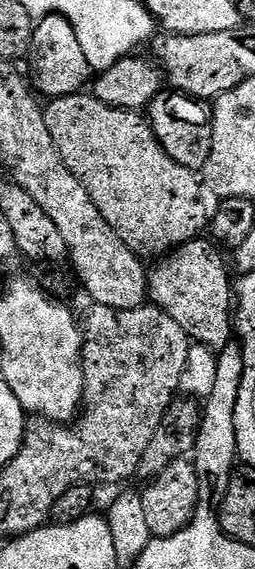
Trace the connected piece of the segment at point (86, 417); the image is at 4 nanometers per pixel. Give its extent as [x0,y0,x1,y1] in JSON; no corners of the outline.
[34,304,189,502]

